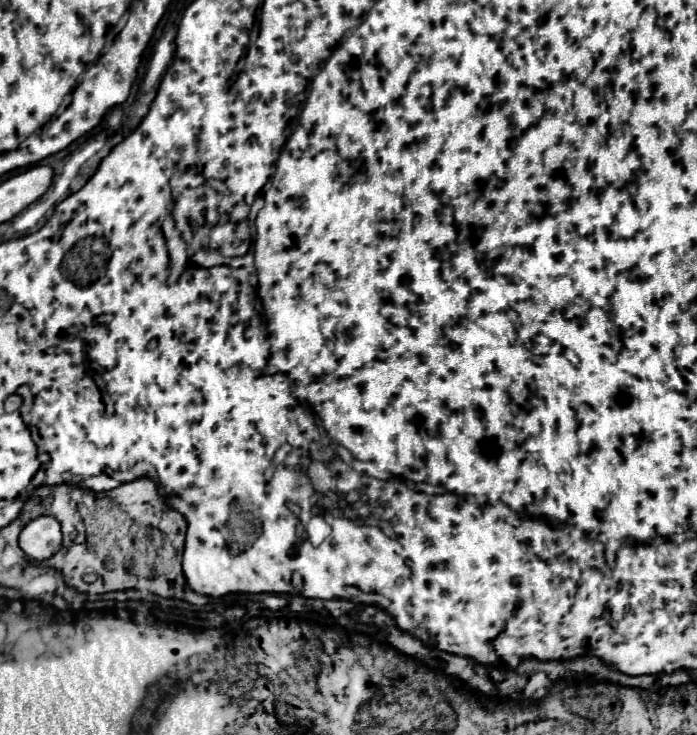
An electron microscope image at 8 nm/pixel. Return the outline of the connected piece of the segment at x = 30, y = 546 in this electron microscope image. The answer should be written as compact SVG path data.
M38 516L38 520L32 520L30 524L24 526L18 538L20 548L32 560L50 558L54 552L58 552L60 542L62 542L62 532L54 516Z

